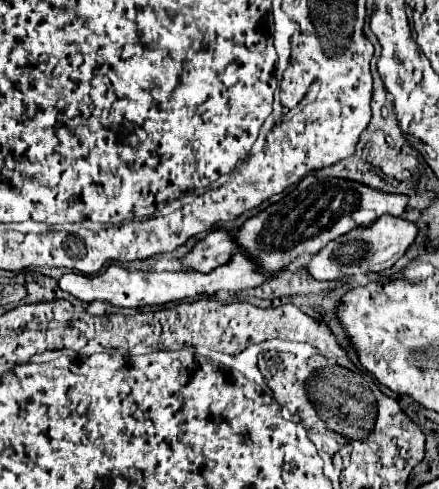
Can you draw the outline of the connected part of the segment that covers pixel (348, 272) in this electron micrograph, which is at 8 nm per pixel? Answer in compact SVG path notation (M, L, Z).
M382 216L368 228L354 228L348 234L328 242L318 254L310 258L310 262L304 266L308 274L320 282L340 280L344 276L356 276L366 272L384 272L392 268L392 264L404 256L406 248L416 238L416 226L404 218L394 216Z

